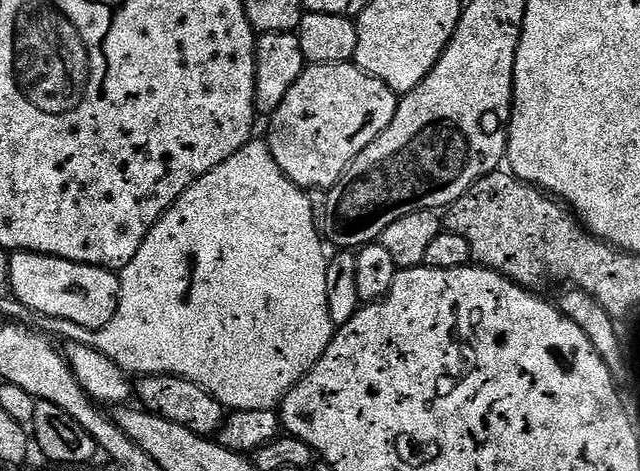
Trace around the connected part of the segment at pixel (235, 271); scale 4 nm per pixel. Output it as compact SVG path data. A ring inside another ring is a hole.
M251 141L239 149L223 165L211 169L199 181L195 181L165 210L161 220L153 226L151 233L143 241L139 253L133 260L121 268L119 278L119 301L115 309L115 317L106 327L91 332L82 327L72 325L60 329L62 340L71 343L90 343L99 353L107 353L115 365L119 365L130 376L144 377L146 375L174 375L187 381L195 381L207 393L214 395L230 412L263 409L272 411L284 399L285 394L301 380L309 370L325 356L327 345L333 339L335 328L331 321L331 313L327 305L327 269L329 259L325 255L326 244L323 235L327 223L328 192L324 188L310 188L308 193L286 177L283 169L275 161L268 142Z

